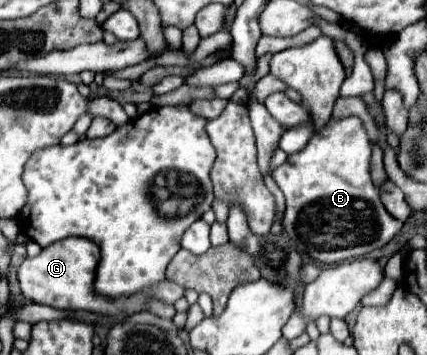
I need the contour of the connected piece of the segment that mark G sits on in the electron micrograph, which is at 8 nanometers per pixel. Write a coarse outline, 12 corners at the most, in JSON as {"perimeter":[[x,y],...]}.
{"perimeter":[[69,236],[27,256],[17,278],[29,302],[99,314],[141,312],[165,280],[135,298],[93,296],[99,248]]}

